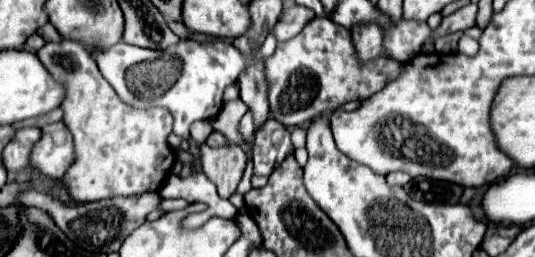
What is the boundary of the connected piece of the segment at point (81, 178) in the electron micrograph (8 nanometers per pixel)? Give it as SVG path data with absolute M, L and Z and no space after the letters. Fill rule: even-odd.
M62 39L58 43L46 43L36 55L40 57L42 65L52 73L52 77L66 85L66 97L60 107L64 109L64 123L74 137L76 161L68 169L62 181L68 185L72 197L76 201L86 203L86 201L100 201L116 195L158 191L176 159L176 151L166 143L166 137L172 133L172 113L168 113L168 109L164 107L136 109L132 105L124 105L124 101L120 101L116 91L98 71L94 57L78 41Z

